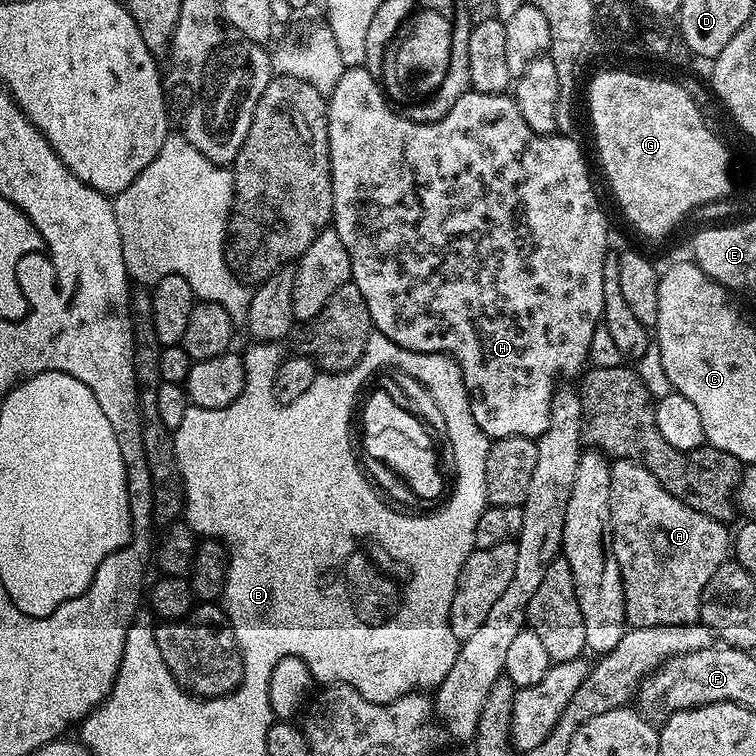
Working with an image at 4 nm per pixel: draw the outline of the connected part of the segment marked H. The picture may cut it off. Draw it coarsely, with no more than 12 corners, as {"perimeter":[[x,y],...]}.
{"perimeter":[[469,90],[327,97],[373,329],[536,440],[601,327],[571,135]]}

